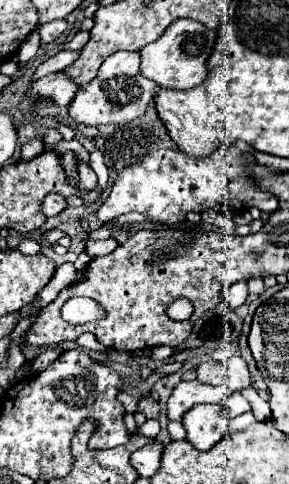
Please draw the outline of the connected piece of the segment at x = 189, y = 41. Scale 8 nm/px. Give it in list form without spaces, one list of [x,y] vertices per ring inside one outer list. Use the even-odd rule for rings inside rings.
[[[176,19],[162,33],[160,39],[156,39],[154,43],[150,43],[138,51],[140,59],[142,59],[140,71],[144,77],[156,81],[164,89],[178,89],[178,91],[194,89],[208,75],[206,61],[214,49],[216,37],[218,37],[216,31],[208,29],[206,25],[202,25],[194,19]]]

